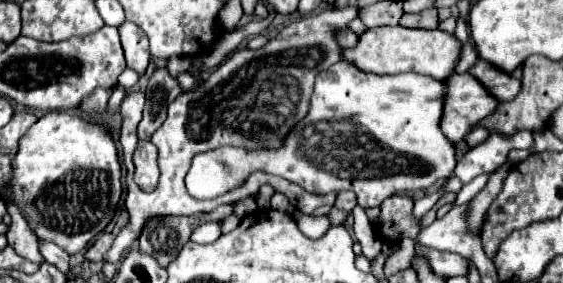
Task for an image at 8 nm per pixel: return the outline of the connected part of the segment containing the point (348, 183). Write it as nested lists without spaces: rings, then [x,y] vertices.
[[[341,59],[315,79],[309,115],[289,133],[277,151],[245,151],[241,147],[221,147],[201,153],[185,177],[185,185],[195,199],[211,199],[243,183],[253,171],[281,175],[311,193],[325,195],[329,191],[355,191],[361,207],[379,207],[389,195],[403,191],[427,189],[439,181],[447,181],[457,165],[457,149],[443,135],[439,121],[443,117],[445,83],[419,73],[405,75],[373,75]]]

